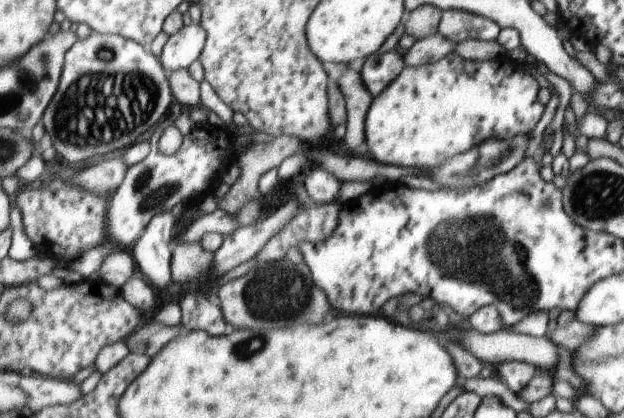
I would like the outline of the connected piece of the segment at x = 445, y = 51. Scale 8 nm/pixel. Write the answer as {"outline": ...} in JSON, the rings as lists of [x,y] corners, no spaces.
{"outline":[[[438,34],[416,39],[416,42],[408,48],[402,57],[404,60],[404,68],[437,62],[444,56],[452,54],[454,48],[454,43],[441,38]]]}

